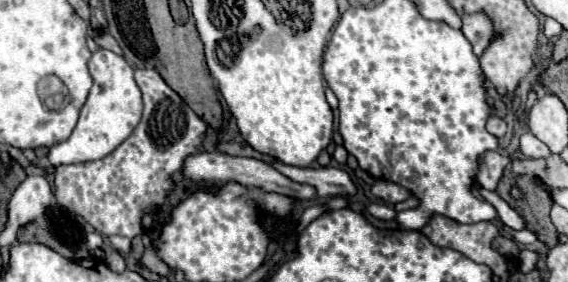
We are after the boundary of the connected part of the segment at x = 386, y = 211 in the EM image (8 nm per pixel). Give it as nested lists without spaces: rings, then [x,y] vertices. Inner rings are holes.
[[[371,204],[369,214],[375,218],[383,218],[383,220],[393,220],[397,216],[397,212],[387,204]]]

